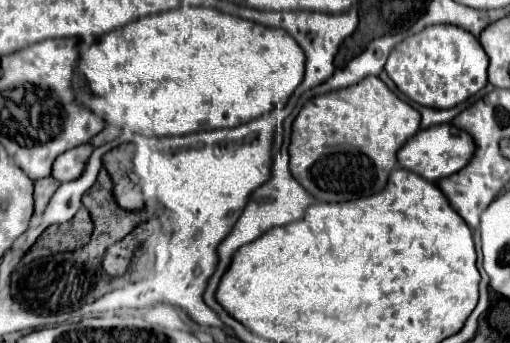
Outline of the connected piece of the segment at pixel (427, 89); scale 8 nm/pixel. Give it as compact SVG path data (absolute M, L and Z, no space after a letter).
M438 24L402 40L388 56L384 70L402 94L428 108L454 108L486 86L488 56L478 38L470 32Z

